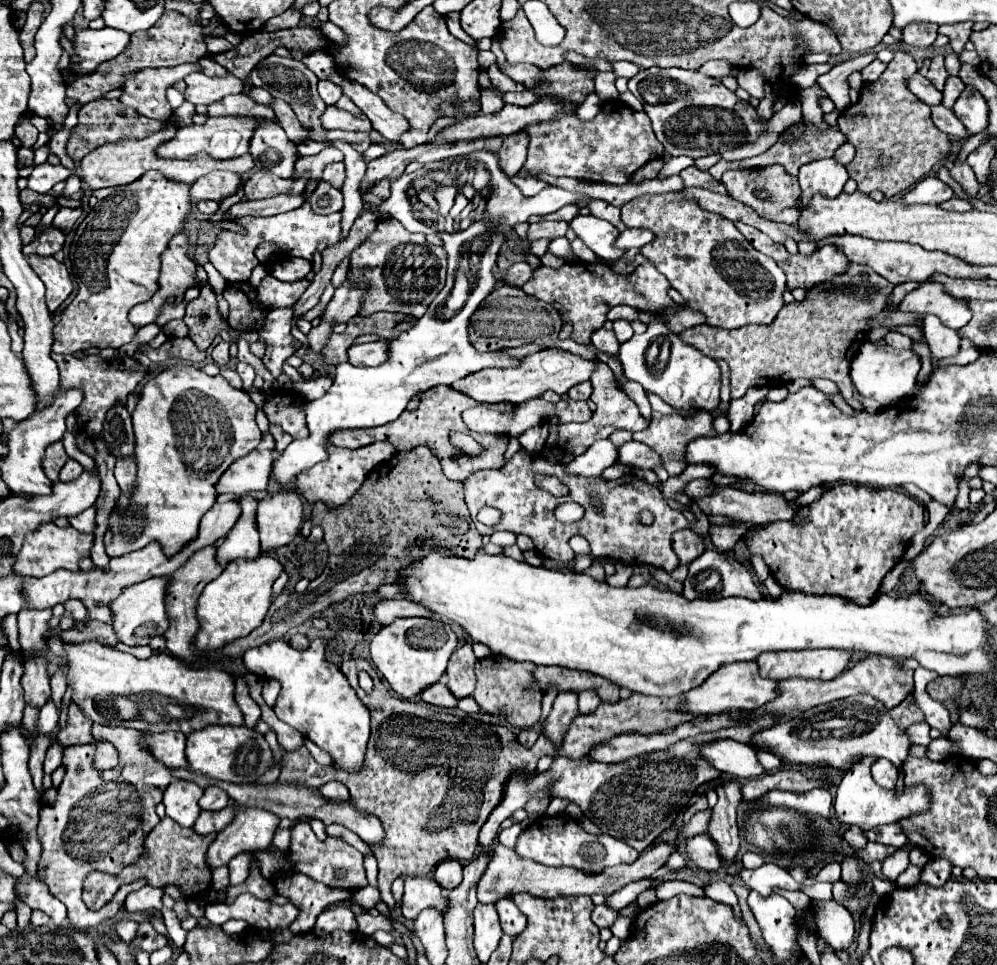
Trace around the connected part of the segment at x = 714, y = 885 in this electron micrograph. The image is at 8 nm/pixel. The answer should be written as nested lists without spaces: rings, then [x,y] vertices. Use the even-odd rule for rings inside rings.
[[[714,878],[712,882],[708,882],[704,886],[704,892],[706,892],[708,898],[718,900],[722,904],[730,904],[730,906],[736,906],[738,904],[738,898],[736,898],[732,886],[724,878]]]

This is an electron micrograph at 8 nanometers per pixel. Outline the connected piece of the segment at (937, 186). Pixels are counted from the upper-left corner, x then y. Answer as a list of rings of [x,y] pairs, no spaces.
[[[926,176],[922,182],[914,184],[902,198],[904,204],[940,204],[954,196],[952,188],[936,176]]]

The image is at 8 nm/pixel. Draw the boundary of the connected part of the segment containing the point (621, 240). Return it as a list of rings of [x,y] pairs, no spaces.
[[[626,228],[618,234],[618,240],[614,240],[614,246],[628,250],[628,248],[640,248],[642,244],[646,244],[650,240],[652,240],[650,230],[628,230]]]

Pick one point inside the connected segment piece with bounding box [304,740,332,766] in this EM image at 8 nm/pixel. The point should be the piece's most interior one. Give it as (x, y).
(318, 754)

